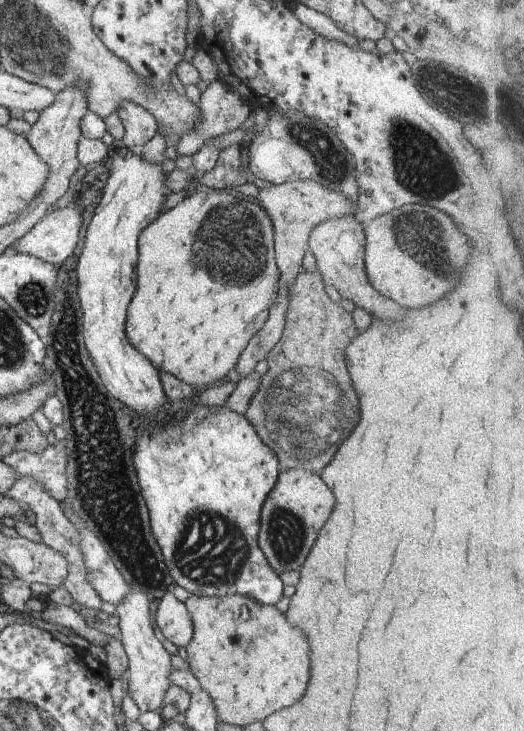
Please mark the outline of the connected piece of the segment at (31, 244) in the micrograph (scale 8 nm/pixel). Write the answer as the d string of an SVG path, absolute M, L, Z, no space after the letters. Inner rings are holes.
M72 201L37 222L14 246L18 253L37 256L60 266L74 254L84 226L83 208Z

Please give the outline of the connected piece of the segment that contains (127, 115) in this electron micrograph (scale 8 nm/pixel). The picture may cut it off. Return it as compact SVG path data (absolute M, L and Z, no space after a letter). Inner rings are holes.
M134 101L120 103L116 110L125 128L124 146L129 149L143 148L156 136L158 130L156 119L150 111Z

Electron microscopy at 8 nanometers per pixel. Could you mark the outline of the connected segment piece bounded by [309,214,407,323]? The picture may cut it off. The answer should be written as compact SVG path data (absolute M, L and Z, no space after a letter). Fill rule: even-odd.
M354 214L339 219L321 222L313 228L309 239L309 250L314 254L317 271L325 285L336 288L346 300L351 300L356 307L364 309L372 320L390 320L400 323L407 309L380 295L367 279L365 269L365 228Z

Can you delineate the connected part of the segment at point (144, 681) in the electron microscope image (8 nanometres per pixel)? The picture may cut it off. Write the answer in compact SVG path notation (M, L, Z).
M131 588L125 599L116 604L117 609L114 612L120 617L118 626L122 631L122 637L119 640L129 660L129 668L126 671L129 680L128 694L142 713L160 710L164 705L165 693L172 686L170 676L173 671L170 661L171 649L156 639L152 625L150 625L149 603L150 600L145 592L136 592L134 588Z

